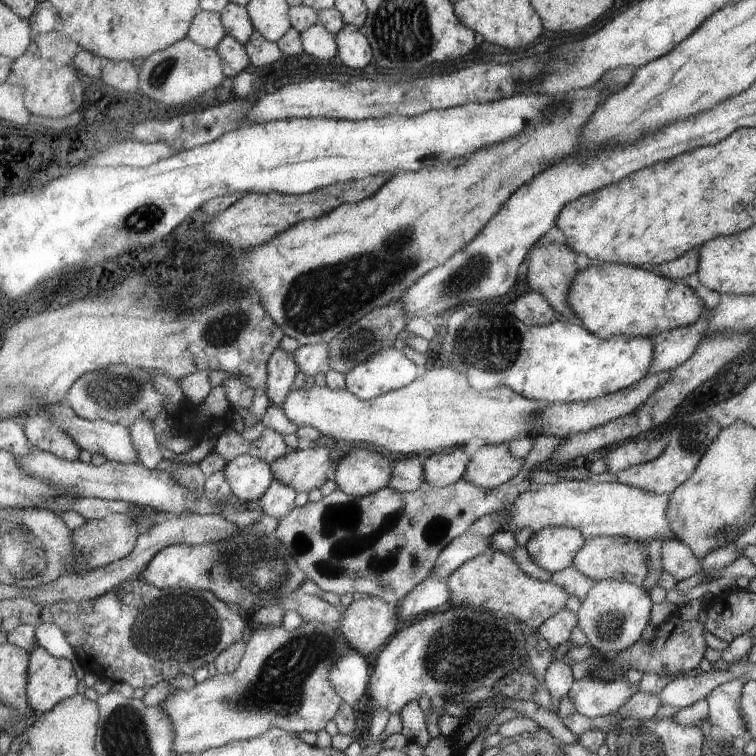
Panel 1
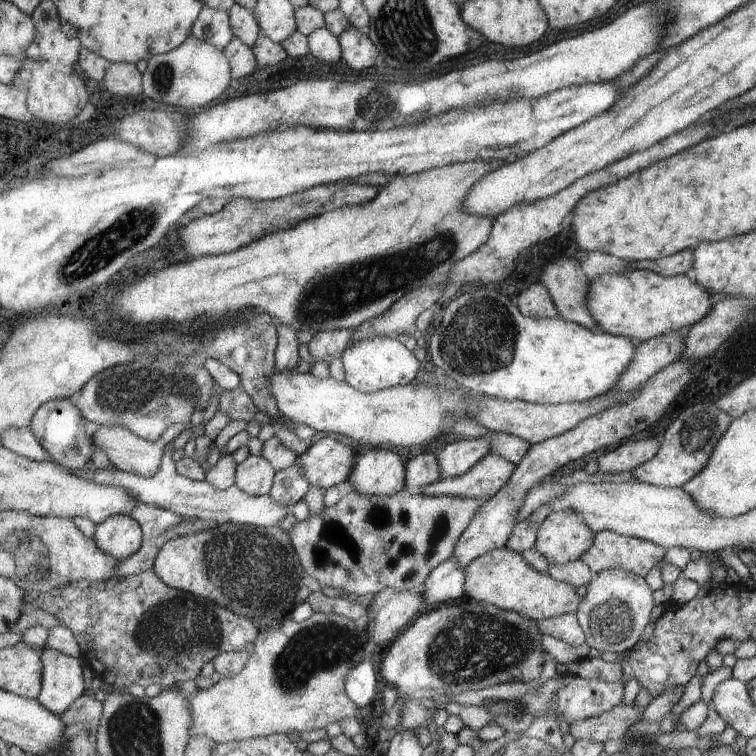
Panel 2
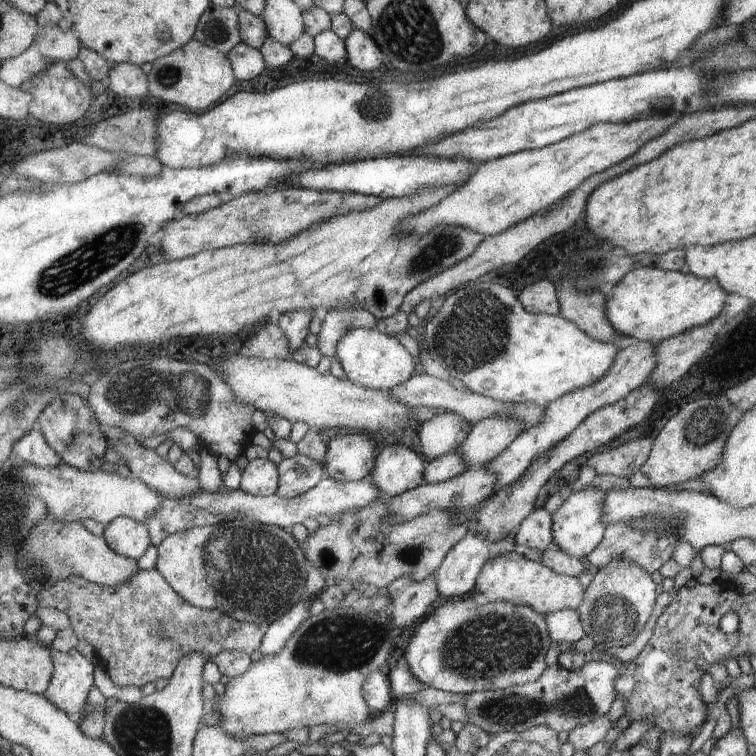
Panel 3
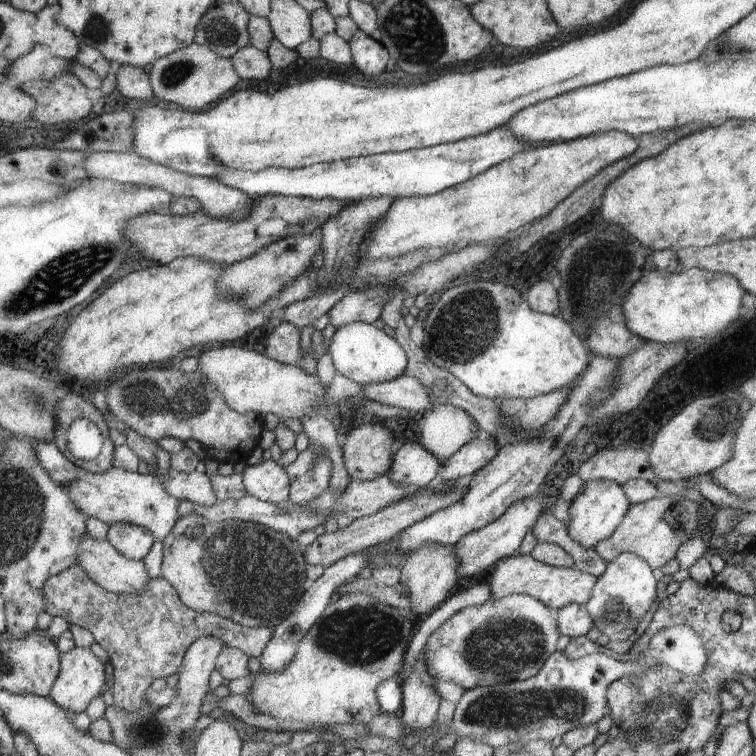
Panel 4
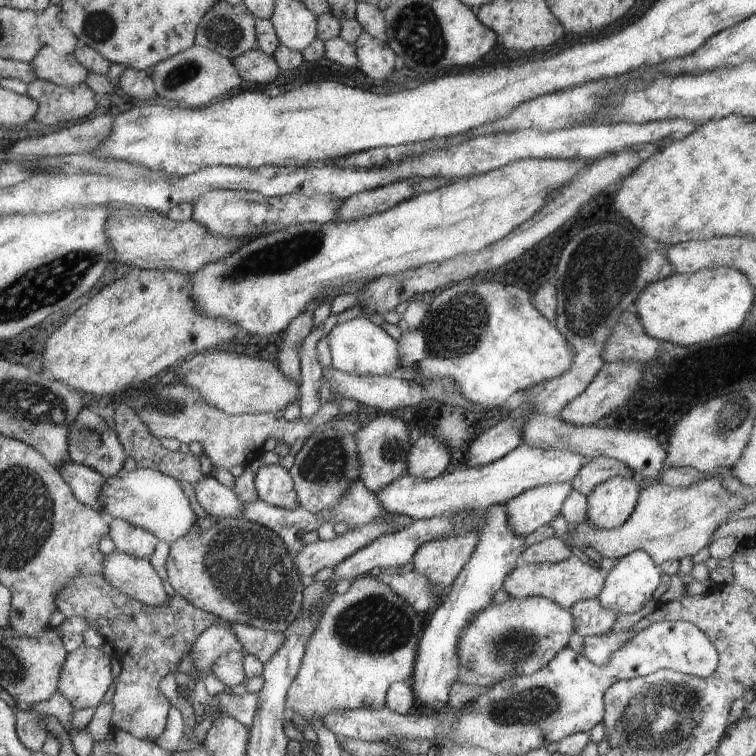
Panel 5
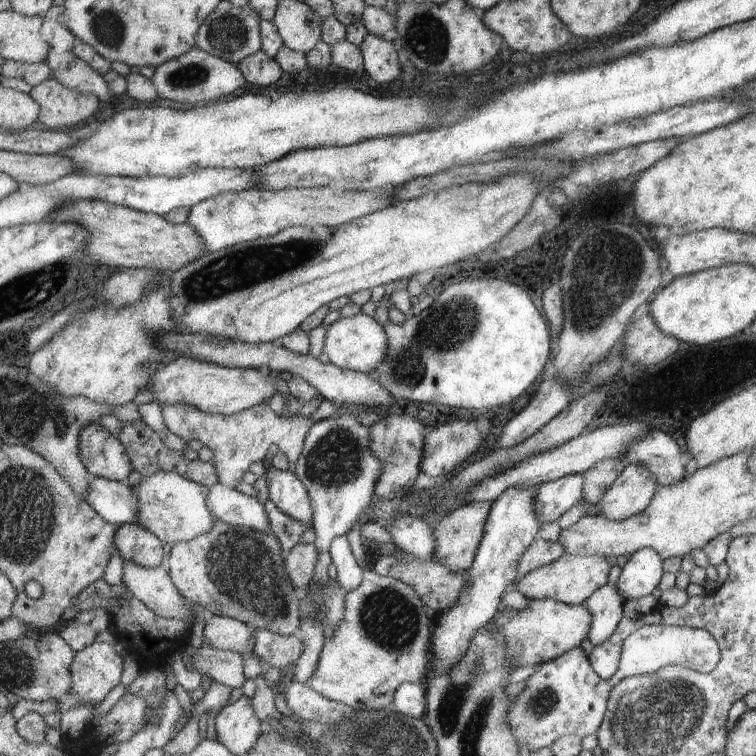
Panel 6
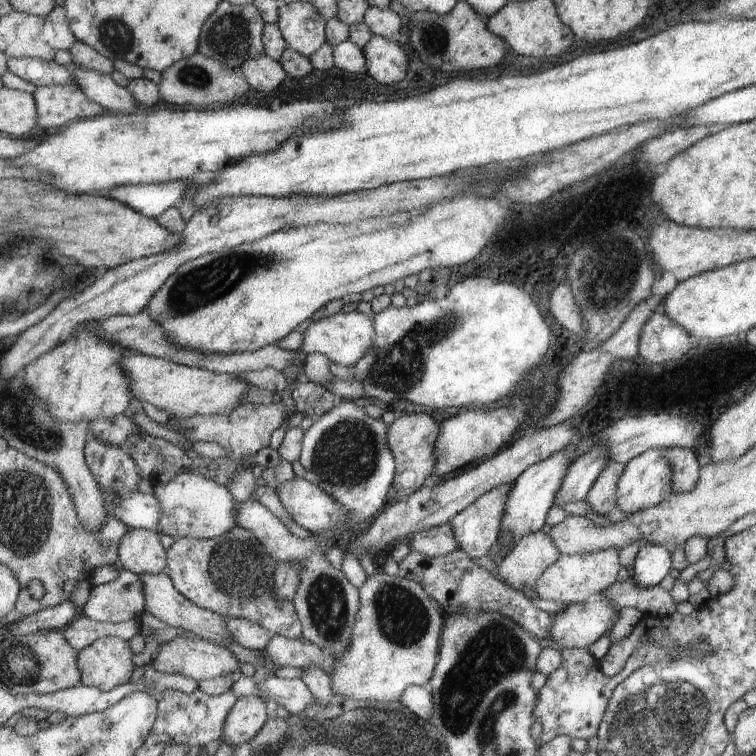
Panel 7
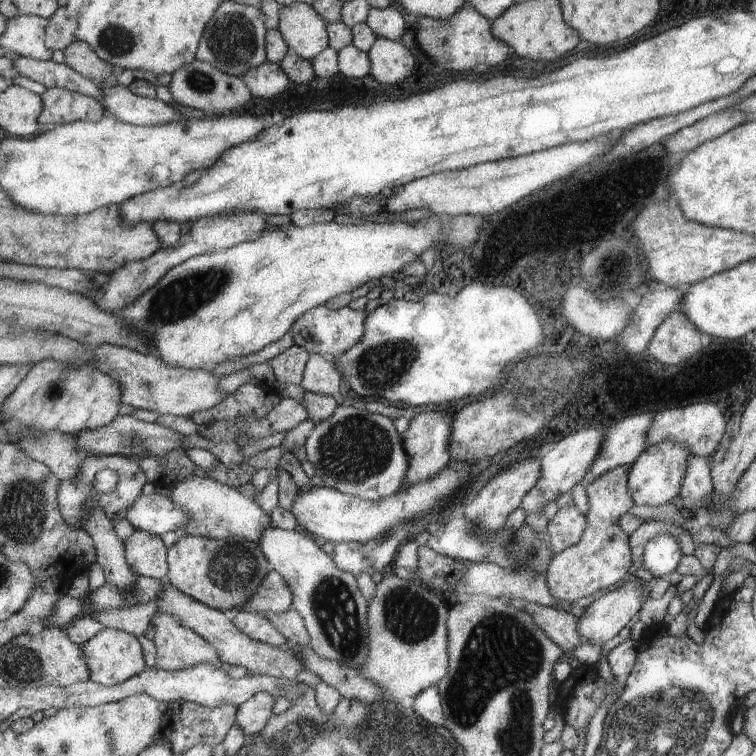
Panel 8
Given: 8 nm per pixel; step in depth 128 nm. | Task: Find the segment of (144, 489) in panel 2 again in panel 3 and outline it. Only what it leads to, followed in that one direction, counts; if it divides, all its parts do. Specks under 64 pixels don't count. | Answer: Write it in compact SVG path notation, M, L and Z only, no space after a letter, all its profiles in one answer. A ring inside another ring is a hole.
M326 477L320 480L319 484L316 484L316 487L312 488L311 491L290 499L277 495L254 496L246 494L240 489L218 490L218 492L208 492L208 490L202 489L192 496L186 496L183 500L194 508L216 514L220 520L240 512L239 517L241 518L257 521L264 525L275 525L291 531L296 524L303 523L307 519L316 519L320 515L331 518L332 516L342 516L344 512L356 512L362 508L366 510L368 506L376 504L376 500L383 500L384 496L384 492L380 492L380 488L376 488L376 484L372 484L370 477L365 480L347 482Z

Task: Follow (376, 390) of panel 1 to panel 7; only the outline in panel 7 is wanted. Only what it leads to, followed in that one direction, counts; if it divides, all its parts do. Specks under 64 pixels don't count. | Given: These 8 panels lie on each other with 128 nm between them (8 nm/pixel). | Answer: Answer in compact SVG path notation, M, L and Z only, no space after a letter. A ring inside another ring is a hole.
M338 312L327 318L315 320L312 318L308 328L304 331L302 340L302 352L324 354L332 363L337 363L348 368L354 367L369 351L375 343L375 326L372 326L372 318L360 312Z

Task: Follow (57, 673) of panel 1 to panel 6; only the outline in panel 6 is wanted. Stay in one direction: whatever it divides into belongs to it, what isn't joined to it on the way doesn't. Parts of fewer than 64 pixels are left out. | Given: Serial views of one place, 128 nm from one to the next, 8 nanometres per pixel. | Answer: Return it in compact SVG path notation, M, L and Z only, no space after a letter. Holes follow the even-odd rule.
M94 642L80 650L75 656L71 666L72 690L71 694L78 696L78 700L92 702L95 706L102 703L104 696L118 686L120 676L122 676L122 658L114 652L114 648L105 642Z

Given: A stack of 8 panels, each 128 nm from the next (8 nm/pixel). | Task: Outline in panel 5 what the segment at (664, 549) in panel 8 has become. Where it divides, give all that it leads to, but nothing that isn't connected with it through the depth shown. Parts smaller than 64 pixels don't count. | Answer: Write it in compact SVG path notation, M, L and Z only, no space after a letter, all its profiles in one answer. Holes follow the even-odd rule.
M638 550L618 560L618 564L609 571L607 582L597 598L604 608L618 615L632 614L644 608L653 599L654 590L660 586L660 578L660 570L651 554Z

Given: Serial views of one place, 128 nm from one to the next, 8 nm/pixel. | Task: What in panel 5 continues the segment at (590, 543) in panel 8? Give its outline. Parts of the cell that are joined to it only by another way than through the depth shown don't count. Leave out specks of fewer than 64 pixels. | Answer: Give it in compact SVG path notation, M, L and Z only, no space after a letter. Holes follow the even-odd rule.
M598 456L586 463L577 476L571 481L574 489L579 493L590 496L594 488L604 484L616 476L630 474L630 466L611 457ZM573 555L560 563L520 563L519 567L508 576L503 589L515 599L543 597L570 609L582 600L597 598L603 591L608 574L608 570L582 562Z

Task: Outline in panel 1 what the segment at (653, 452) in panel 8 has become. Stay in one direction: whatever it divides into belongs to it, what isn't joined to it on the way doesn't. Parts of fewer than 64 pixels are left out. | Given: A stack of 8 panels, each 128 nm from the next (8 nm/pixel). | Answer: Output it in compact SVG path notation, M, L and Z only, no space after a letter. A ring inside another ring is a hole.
M546 527L531 534L525 549L540 568L555 573L572 566L585 542L578 529Z

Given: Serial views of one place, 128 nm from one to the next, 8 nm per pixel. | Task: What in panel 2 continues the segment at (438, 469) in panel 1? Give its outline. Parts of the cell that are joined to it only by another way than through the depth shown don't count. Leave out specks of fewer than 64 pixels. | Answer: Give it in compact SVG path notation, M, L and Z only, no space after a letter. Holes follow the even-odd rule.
M458 439L442 450L434 450L440 469L441 479L456 478L470 471L476 463L492 453L486 439Z

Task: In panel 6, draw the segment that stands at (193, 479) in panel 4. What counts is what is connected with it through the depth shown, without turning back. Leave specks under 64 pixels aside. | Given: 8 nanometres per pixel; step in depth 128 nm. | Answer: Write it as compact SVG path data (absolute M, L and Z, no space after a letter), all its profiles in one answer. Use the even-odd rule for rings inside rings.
M219 482L210 486L208 504L215 513L216 521L268 534L272 532L265 504L235 488L228 488Z

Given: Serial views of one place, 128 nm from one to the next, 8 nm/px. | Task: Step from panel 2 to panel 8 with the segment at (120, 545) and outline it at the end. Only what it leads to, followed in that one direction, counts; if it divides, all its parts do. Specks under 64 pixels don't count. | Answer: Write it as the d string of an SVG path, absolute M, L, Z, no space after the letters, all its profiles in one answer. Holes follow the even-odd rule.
M136 531L124 541L126 561L136 575L160 580L170 571L166 546L155 534Z

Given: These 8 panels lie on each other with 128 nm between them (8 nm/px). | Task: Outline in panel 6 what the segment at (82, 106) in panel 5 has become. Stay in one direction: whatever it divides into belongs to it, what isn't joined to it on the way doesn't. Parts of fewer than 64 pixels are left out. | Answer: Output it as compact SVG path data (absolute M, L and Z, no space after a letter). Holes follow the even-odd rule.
M54 78L34 86L29 96L39 102L42 110L37 121L52 130L66 129L74 124L80 126L80 122L94 116L100 106L96 96L67 88Z

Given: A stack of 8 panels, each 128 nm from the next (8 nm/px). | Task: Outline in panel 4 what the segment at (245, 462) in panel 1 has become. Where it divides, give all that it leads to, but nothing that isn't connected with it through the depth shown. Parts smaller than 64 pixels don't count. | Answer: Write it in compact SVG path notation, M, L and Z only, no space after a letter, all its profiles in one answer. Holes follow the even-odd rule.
M274 460L246 467L243 474L247 495L268 503L291 502L291 480L287 470Z

